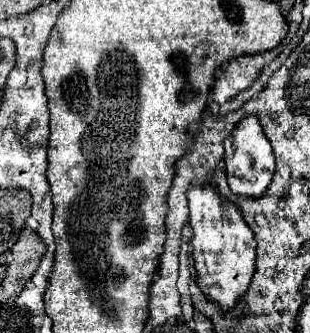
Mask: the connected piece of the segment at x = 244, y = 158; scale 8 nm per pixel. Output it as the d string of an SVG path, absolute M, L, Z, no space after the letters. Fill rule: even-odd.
M245 116L233 132L225 138L225 170L227 170L227 182L233 194L243 194L243 196L261 196L265 188L271 182L271 176L275 172L275 158L271 144L267 136L263 134L259 118Z

